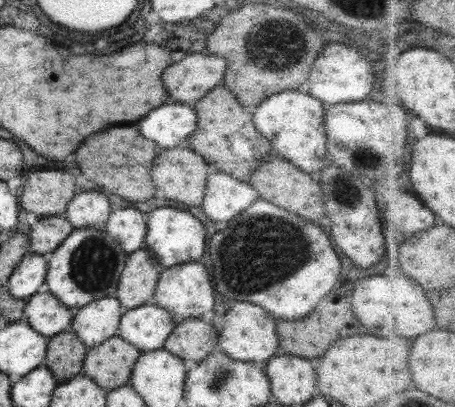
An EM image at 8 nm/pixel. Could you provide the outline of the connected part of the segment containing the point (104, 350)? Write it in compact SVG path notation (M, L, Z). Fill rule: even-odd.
M115 334L111 338L101 342L101 344L88 348L85 358L81 362L81 374L89 377L104 391L110 391L127 384L133 364L135 364L135 360L137 360L140 353L139 349L133 347L133 345L125 342L125 340Z

